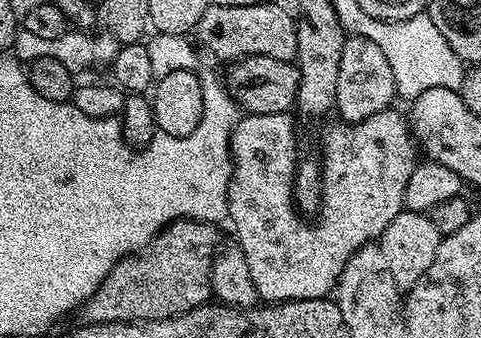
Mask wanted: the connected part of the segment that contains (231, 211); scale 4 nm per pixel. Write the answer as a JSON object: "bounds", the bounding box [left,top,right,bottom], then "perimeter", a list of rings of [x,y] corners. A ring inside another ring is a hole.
{"bounds":[226,110,416,304],"perimeter":[[[394,110],[372,113],[372,117],[361,119],[359,123],[337,121],[327,129],[320,158],[322,201],[316,211],[318,220],[315,223],[305,223],[298,216],[294,172],[300,162],[300,154],[291,116],[247,114],[239,118],[230,138],[234,171],[226,190],[226,213],[229,222],[234,222],[234,231],[238,234],[236,247],[244,253],[244,261],[248,261],[248,273],[252,273],[252,285],[256,285],[259,300],[271,304],[327,298],[337,288],[338,279],[352,253],[381,240],[384,229],[388,229],[388,221],[403,211],[406,206],[404,189],[416,166],[416,144],[407,116]]]}

